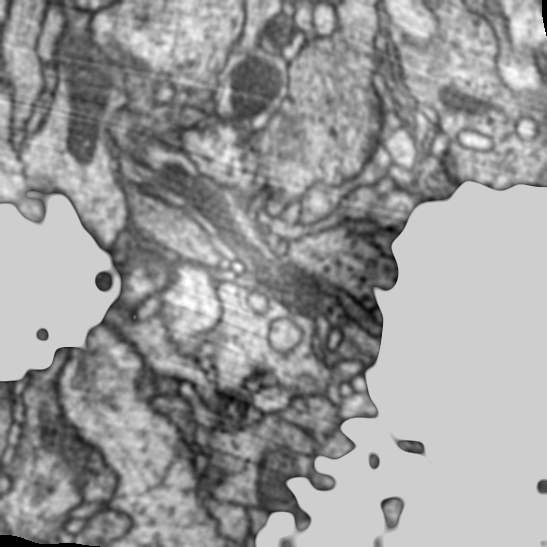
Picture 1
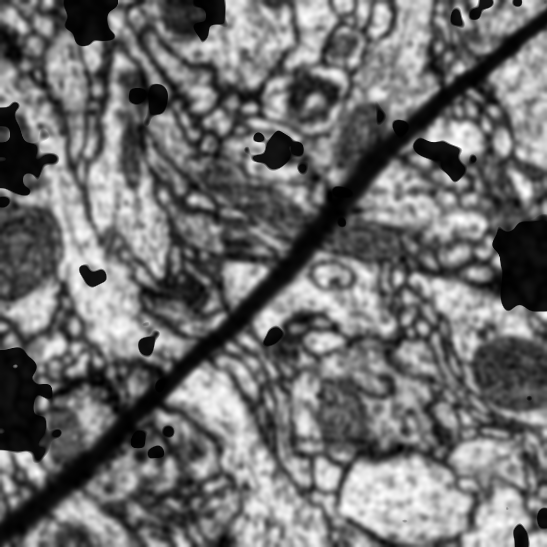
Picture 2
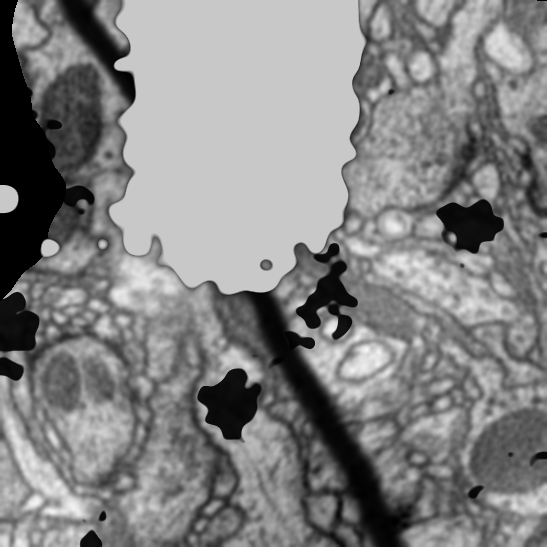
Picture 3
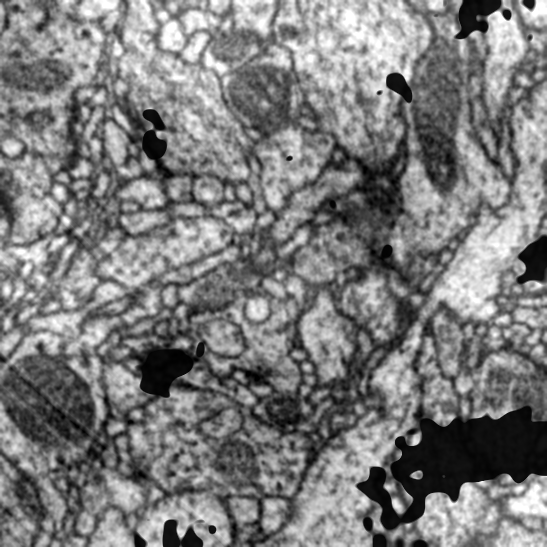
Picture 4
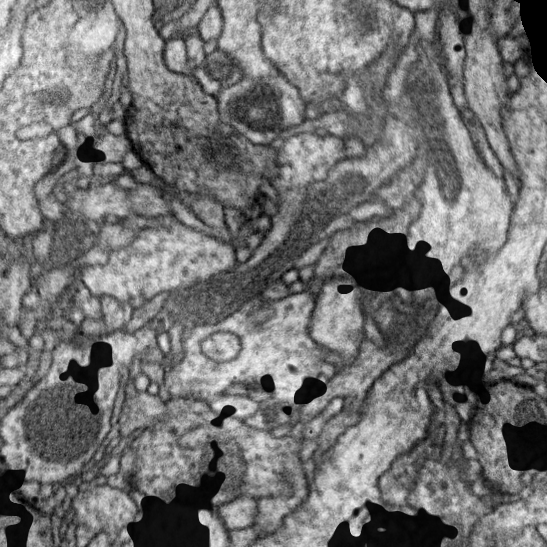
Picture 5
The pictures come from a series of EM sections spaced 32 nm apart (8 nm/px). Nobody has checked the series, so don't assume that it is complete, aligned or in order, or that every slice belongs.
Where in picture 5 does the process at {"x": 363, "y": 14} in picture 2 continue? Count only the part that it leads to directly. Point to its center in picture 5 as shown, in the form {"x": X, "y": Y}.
{"x": 194, "y": 47}

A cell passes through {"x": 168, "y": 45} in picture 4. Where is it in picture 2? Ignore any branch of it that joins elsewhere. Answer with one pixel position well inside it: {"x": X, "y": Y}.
{"x": 382, "y": 21}

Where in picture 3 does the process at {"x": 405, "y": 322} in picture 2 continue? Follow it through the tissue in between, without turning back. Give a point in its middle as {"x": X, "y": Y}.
{"x": 441, "y": 387}

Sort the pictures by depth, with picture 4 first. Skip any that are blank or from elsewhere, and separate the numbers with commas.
4, 3, 1, 5, 2

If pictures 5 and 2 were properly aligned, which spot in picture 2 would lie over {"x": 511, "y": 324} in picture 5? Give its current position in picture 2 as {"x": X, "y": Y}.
{"x": 72, "y": 312}

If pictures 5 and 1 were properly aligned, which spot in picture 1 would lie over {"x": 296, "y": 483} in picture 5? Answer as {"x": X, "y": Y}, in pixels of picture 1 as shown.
{"x": 210, "y": 483}

